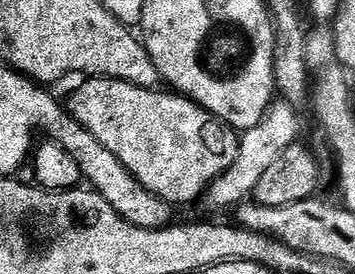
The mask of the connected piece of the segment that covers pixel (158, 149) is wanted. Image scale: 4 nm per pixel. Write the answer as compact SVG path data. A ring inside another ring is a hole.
M91 78L86 83L72 98L70 115L94 136L98 144L112 152L123 168L148 192L168 202L183 200L190 188L202 193L205 186L210 185L215 177L222 175L238 159L241 151L240 133L204 112L186 96L168 94L166 91L151 92L155 90L114 78Z

